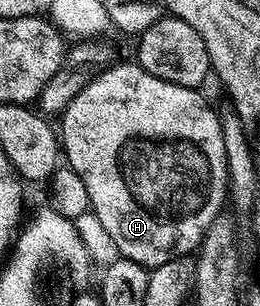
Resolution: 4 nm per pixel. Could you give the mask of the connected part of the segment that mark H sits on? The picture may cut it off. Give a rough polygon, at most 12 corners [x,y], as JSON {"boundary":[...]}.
{"boundary":[[119,61],[60,116],[113,250],[197,252],[228,203],[220,115]]}

